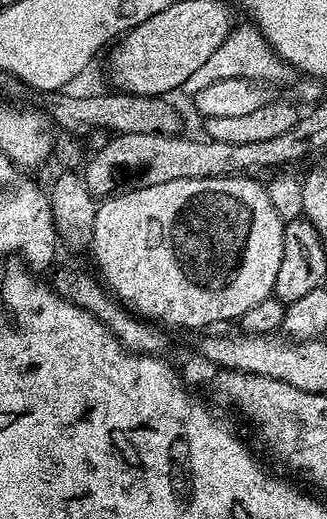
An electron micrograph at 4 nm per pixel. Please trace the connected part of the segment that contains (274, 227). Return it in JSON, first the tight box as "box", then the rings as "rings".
{"box":[91,174,286,328],"rings":[[[238,174],[238,175],[235,175],[235,176],[212,176],[212,177],[211,177],[211,178],[187,178],[187,179],[186,179],[186,180],[176,180],[176,181],[175,181],[175,182],[163,182],[163,183],[162,183],[162,184],[160,184],[160,185],[159,185],[159,186],[147,186],[147,187],[146,187],[146,188],[139,188],[139,187],[134,187],[134,188],[133,188],[133,189],[132,189],[132,190],[129,190],[129,191],[133,191],[133,192],[125,192],[125,191],[122,191],[122,192],[121,192],[121,193],[120,193],[120,194],[114,194],[114,195],[112,195],[112,196],[110,196],[110,197],[108,197],[108,198],[105,198],[105,199],[102,199],[102,200],[101,200],[101,201],[100,201],[100,203],[98,203],[98,205],[97,205],[97,213],[96,213],[96,214],[95,214],[95,230],[94,230],[94,231],[93,231],[93,243],[92,243],[92,245],[91,245],[91,253],[92,253],[92,252],[93,252],[93,260],[94,260],[94,262],[95,262],[95,263],[97,263],[97,268],[98,268],[98,270],[99,270],[99,271],[101,271],[101,274],[100,274],[100,273],[99,273],[99,276],[100,276],[100,279],[101,279],[101,280],[102,280],[102,281],[103,281],[103,284],[104,284],[104,287],[105,287],[105,288],[106,288],[106,289],[108,289],[108,291],[109,291],[109,292],[110,292],[110,293],[112,293],[112,295],[113,295],[113,296],[114,296],[114,297],[116,297],[116,299],[117,299],[117,300],[119,300],[119,301],[120,301],[120,303],[121,303],[121,304],[122,304],[122,305],[124,305],[124,307],[125,307],[125,308],[127,308],[127,309],[129,309],[129,310],[132,310],[132,311],[133,311],[133,312],[134,312],[134,313],[136,313],[136,315],[137,315],[137,316],[138,316],[138,317],[141,317],[141,318],[144,318],[144,319],[145,319],[145,320],[146,320],[146,321],[149,321],[149,322],[156,322],[156,323],[157,323],[157,324],[158,324],[158,325],[161,325],[161,326],[166,326],[166,325],[165,325],[165,324],[174,324],[174,326],[175,326],[175,327],[177,327],[177,328],[205,328],[205,327],[207,327],[207,326],[208,326],[208,324],[217,324],[217,323],[219,323],[219,322],[220,322],[220,320],[233,320],[233,322],[237,322],[237,321],[240,321],[240,319],[241,319],[241,316],[242,316],[242,315],[243,315],[243,314],[245,314],[245,313],[246,313],[246,312],[247,312],[247,310],[251,310],[251,306],[259,306],[259,302],[263,302],[263,301],[264,301],[264,300],[268,300],[268,299],[270,299],[270,297],[272,297],[272,296],[273,296],[273,287],[274,287],[274,286],[275,286],[275,278],[276,278],[276,277],[277,277],[277,275],[278,275],[278,274],[279,274],[279,262],[283,262],[283,238],[284,238],[284,237],[285,237],[285,226],[286,226],[286,221],[283,221],[283,220],[281,220],[281,219],[280,219],[280,218],[279,218],[279,214],[275,214],[275,206],[271,206],[271,198],[267,198],[267,190],[266,190],[266,189],[265,189],[265,184],[264,184],[264,183],[262,183],[262,181],[260,181],[260,182],[259,182],[259,181],[257,181],[257,180],[251,180],[251,179],[255,179],[255,178],[250,178],[250,177],[249,177],[249,176],[248,176],[248,175],[245,175],[245,174]]]}

